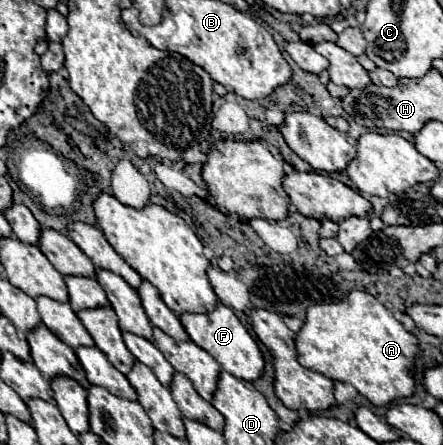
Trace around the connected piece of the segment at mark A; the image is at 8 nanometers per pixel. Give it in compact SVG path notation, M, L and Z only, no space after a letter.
M350 291L342 301L312 305L296 335L298 363L334 381L352 385L376 407L387 406L414 391L410 369L418 349L418 339L370 293Z

